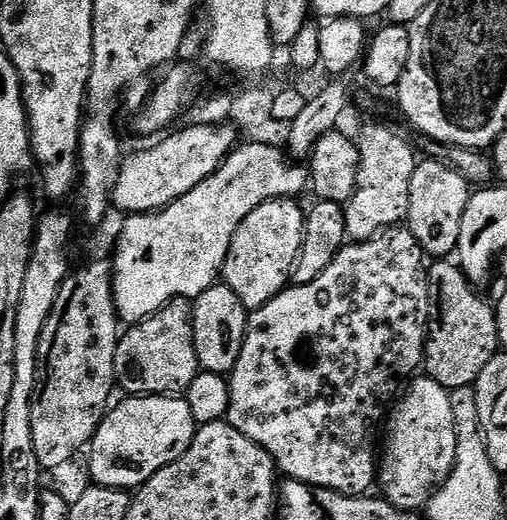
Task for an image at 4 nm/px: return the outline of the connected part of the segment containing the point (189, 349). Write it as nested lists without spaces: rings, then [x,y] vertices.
[[[174,299],[143,323],[133,324],[121,336],[116,349],[114,377],[130,397],[140,395],[185,396],[200,370],[194,344],[194,317],[189,299]]]

